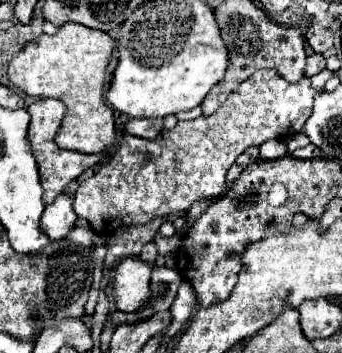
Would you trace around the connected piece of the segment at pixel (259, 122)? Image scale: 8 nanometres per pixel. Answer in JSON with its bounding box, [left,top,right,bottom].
[73,70,321,236]

